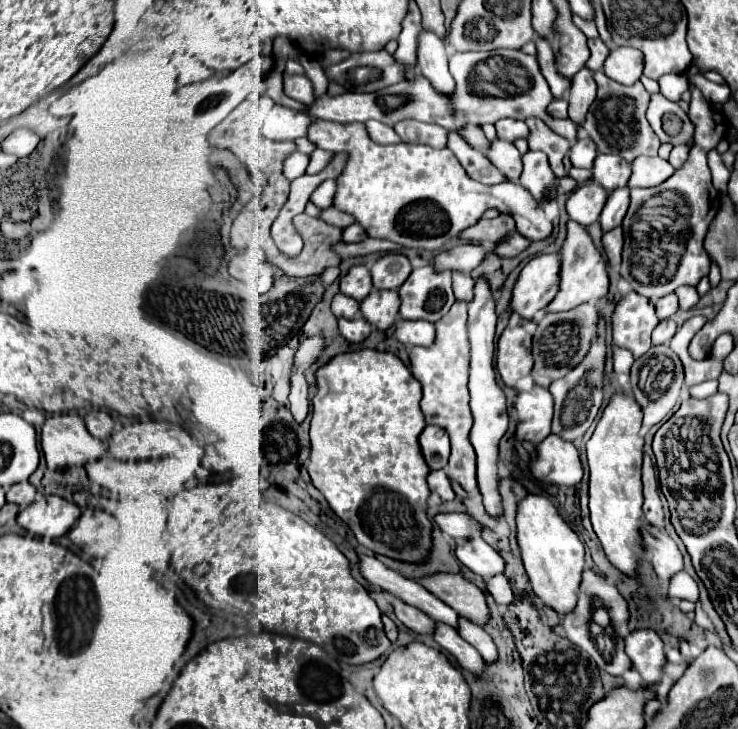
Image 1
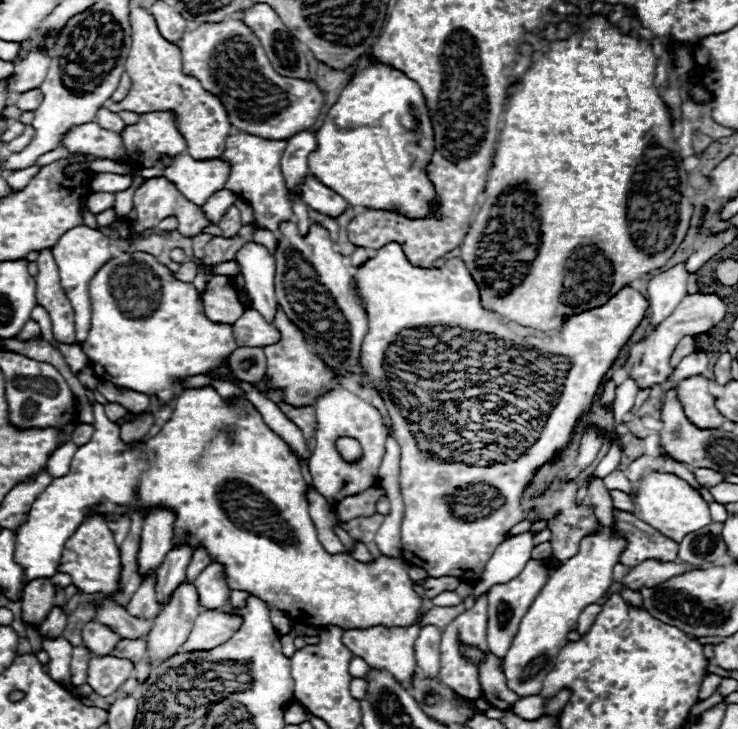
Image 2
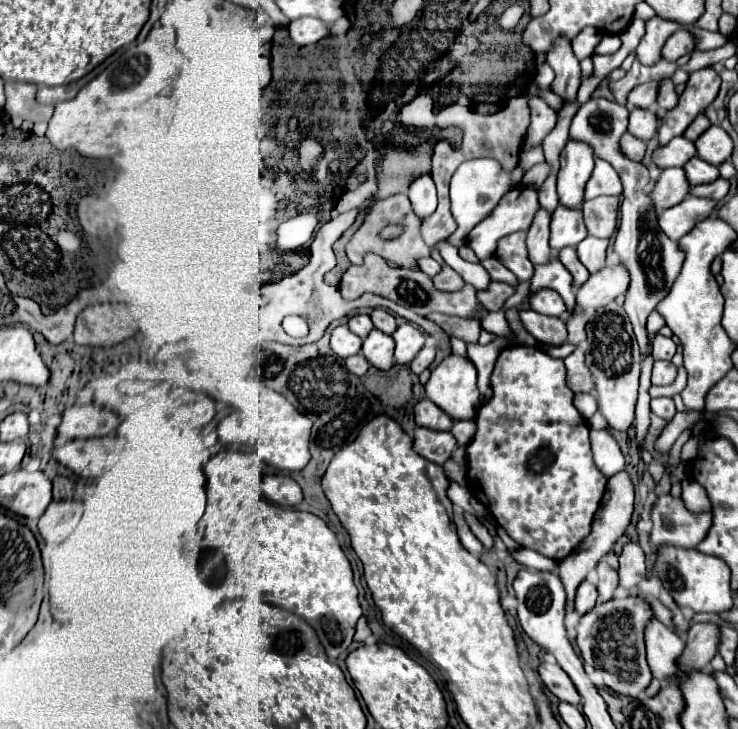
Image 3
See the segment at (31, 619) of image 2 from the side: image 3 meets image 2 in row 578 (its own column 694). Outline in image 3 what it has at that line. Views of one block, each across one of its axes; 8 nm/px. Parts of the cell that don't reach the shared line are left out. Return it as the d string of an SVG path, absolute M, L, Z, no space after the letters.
M682 28L680 32L674 32L668 42L664 44L664 50L662 50L662 56L664 60L678 60L680 56L684 54L692 54L696 50L696 38L690 30Z

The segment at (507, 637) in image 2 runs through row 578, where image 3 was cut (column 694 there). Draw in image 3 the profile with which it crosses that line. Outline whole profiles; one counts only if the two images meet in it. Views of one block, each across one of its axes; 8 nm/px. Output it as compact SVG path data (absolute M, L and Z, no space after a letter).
M664 494L656 500L651 513L652 530L650 538L654 548L662 544L674 544L680 548L696 548L710 524L710 512L690 512L682 498L674 498L672 494Z

